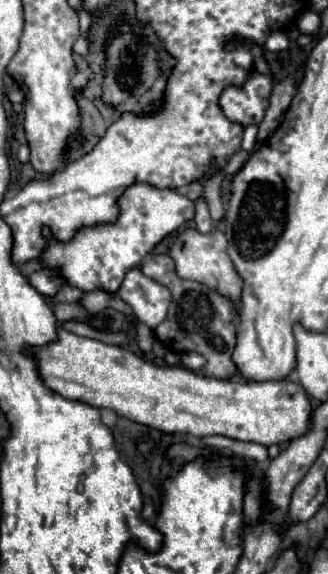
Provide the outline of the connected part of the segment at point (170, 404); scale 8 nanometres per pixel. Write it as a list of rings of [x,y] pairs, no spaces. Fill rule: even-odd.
[[[58,327],[56,341],[32,347],[28,353],[36,359],[44,385],[62,397],[98,409],[112,409],[122,417],[164,433],[224,435],[268,447],[304,435],[312,415],[306,391],[298,381],[236,383],[198,375],[184,367],[158,367],[118,345],[80,337],[64,327]]]

